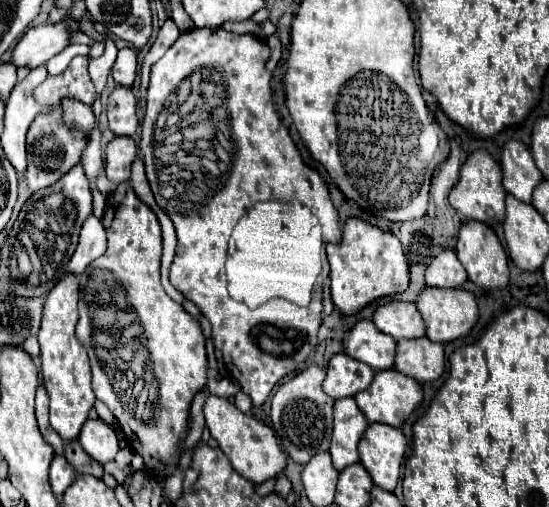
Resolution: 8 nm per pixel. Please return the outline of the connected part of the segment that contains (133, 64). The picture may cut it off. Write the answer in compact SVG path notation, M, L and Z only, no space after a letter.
M119 49L117 61L111 69L115 83L123 85L123 87L131 87L135 81L135 71L137 71L137 51L135 49Z

